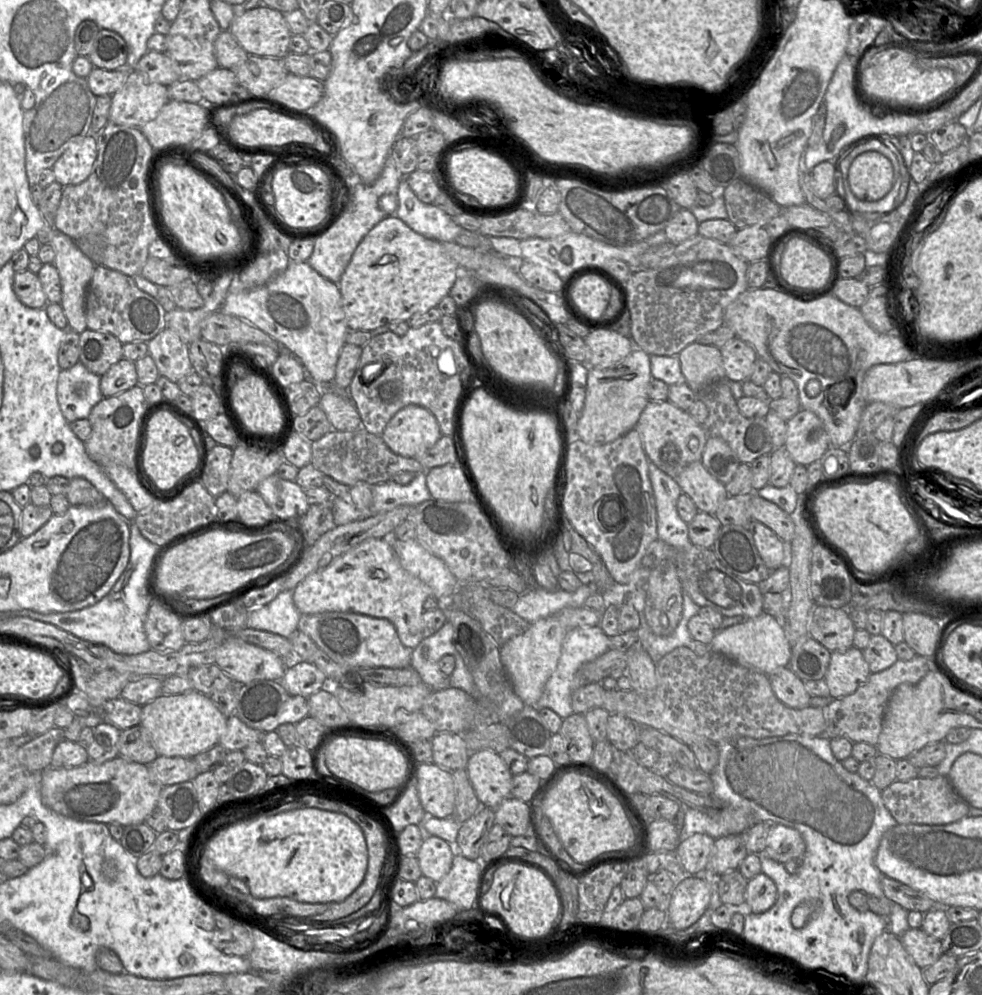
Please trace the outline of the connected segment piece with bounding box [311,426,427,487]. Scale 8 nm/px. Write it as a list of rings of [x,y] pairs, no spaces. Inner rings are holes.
[[[362,426],[353,431],[332,430],[312,442],[311,464],[323,474],[350,487],[357,482],[366,482],[374,486],[389,481],[398,472],[409,471],[418,474],[427,471],[414,457],[394,453],[381,435],[369,433]]]

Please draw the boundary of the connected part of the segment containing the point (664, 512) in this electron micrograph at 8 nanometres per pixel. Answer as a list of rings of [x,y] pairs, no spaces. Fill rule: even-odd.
[[[648,459],[648,473],[657,511],[658,539],[675,547],[691,546],[688,524],[678,514],[677,501],[682,490],[676,480]]]

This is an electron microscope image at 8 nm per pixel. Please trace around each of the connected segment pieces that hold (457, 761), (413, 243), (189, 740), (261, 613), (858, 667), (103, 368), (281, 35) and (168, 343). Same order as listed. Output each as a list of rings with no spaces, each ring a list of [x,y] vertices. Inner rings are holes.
[[[440,732],[431,742],[436,765],[448,771],[466,769],[470,751],[462,734]]]
[[[395,215],[386,216],[377,225],[375,225],[357,246],[347,268],[345,269],[338,283],[342,299],[342,308],[345,313],[346,323],[349,330],[371,331],[380,326],[389,325],[395,321],[408,321],[416,313],[425,313],[429,309],[437,307],[439,302],[445,296],[449,295],[456,278],[460,274],[459,265],[448,255],[447,251],[445,251],[443,248],[443,243],[444,242],[439,242],[434,239],[428,239],[416,233]]]
[[[191,690],[182,694],[160,695],[143,705],[140,725],[146,730],[158,756],[194,758],[219,743],[227,719],[209,695]]]
[[[283,590],[269,604],[248,610],[246,627],[289,638],[298,629],[301,615],[293,601],[293,590]]]
[[[852,646],[845,652],[831,652],[824,680],[830,697],[838,699],[853,693],[870,674],[862,650]]]
[[[85,329],[79,336],[79,361],[102,376],[123,358],[123,344],[108,332]]]
[[[265,5],[236,13],[229,31],[248,55],[283,59],[289,53],[291,33],[285,16],[280,11]]]
[[[164,328],[147,345],[148,355],[154,360],[159,375],[177,383],[193,371],[189,344],[183,343],[170,328]]]

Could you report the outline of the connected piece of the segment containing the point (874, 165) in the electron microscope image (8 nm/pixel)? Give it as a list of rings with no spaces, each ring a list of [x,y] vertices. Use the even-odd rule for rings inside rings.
[[[877,151],[858,155],[850,165],[845,183],[845,201],[860,213],[890,213],[896,209],[877,203],[895,183],[891,161]]]

